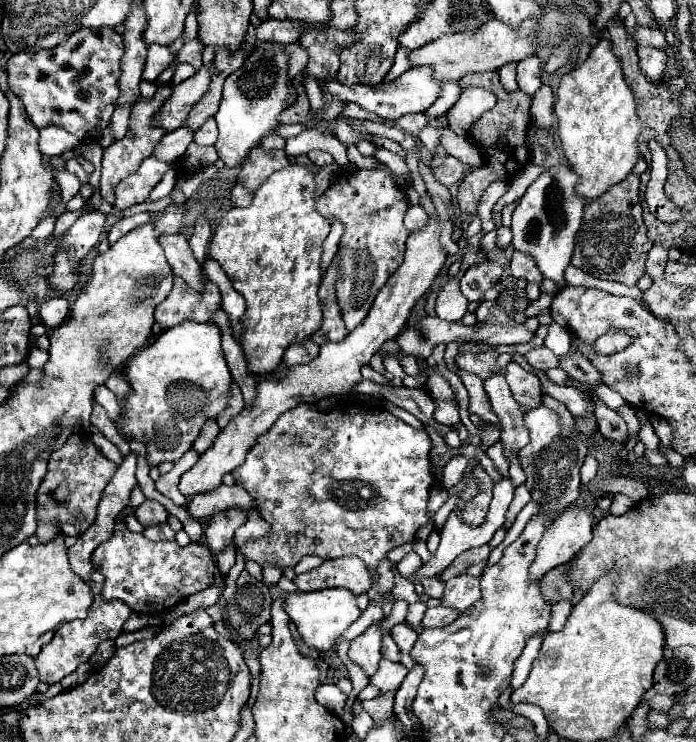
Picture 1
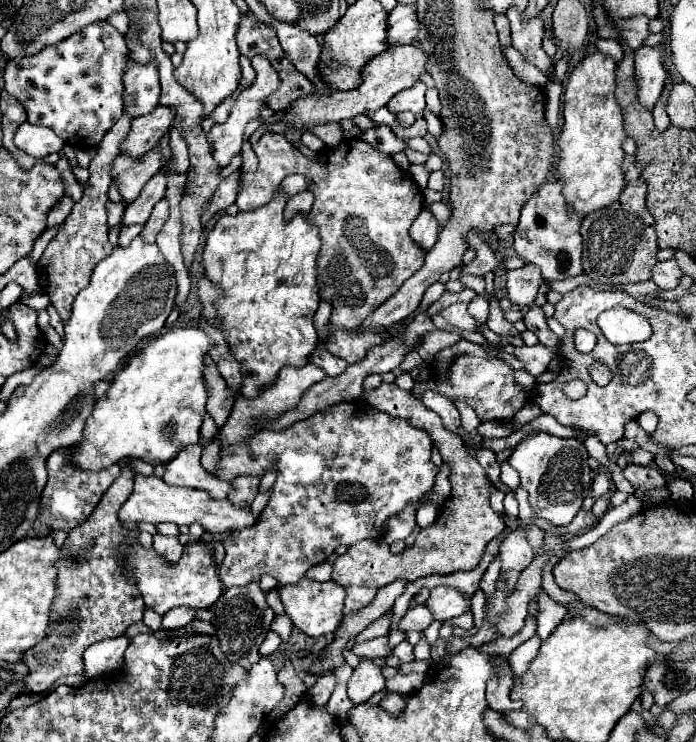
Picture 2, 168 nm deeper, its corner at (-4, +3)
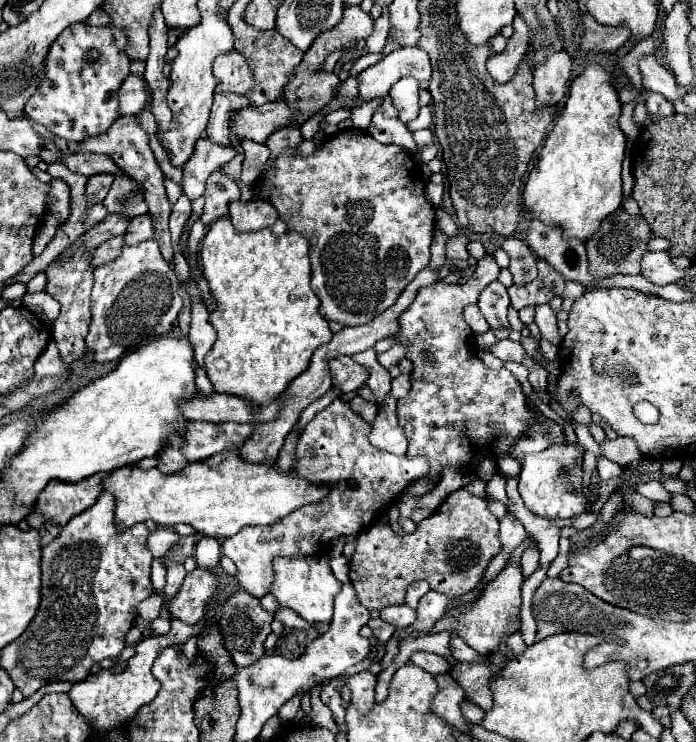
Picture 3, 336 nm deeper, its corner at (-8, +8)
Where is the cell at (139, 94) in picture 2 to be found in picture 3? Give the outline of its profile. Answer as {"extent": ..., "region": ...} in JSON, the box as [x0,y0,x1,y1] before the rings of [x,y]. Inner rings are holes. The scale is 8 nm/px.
{"extent":[118,74,146,116],"region":[[[130,74],[124,84],[118,90],[120,98],[120,116],[136,116],[144,104],[146,104],[146,90],[144,90],[144,80],[138,76]]]}

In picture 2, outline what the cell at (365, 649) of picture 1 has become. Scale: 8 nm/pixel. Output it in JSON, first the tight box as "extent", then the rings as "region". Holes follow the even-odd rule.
{"extent":[348,659,386,705],"region":[[[360,659],[358,667],[354,669],[348,681],[348,697],[358,705],[362,701],[368,701],[374,693],[382,691],[384,687],[386,685],[380,667],[370,659]]]}

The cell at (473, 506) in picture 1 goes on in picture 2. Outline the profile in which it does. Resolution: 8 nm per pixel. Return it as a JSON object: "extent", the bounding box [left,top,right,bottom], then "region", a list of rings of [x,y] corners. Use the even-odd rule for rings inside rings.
{"extent":[332,383,506,617],"region":[[[382,383],[376,389],[362,391],[362,399],[368,405],[374,405],[376,409],[390,413],[392,417],[406,419],[410,425],[424,429],[432,437],[434,445],[438,445],[438,449],[442,453],[442,459],[452,465],[452,473],[450,473],[452,495],[446,499],[436,523],[418,533],[412,549],[404,549],[404,553],[392,555],[384,539],[360,541],[360,543],[354,543],[352,547],[348,547],[348,551],[334,561],[332,581],[342,585],[348,593],[348,597],[345,598],[344,617],[366,607],[374,599],[374,595],[380,587],[384,587],[396,579],[414,581],[418,577],[428,577],[432,573],[446,575],[446,573],[462,571],[462,569],[464,571],[474,569],[482,559],[486,543],[497,537],[506,528],[500,515],[492,511],[492,507],[490,507],[490,479],[488,479],[486,471],[476,461],[476,457],[466,455],[468,451],[464,447],[464,441],[458,435],[454,435],[452,431],[448,431],[442,425],[442,419],[434,411],[426,409],[422,405],[422,401],[414,399],[414,395],[410,391],[400,389],[396,383]]]}

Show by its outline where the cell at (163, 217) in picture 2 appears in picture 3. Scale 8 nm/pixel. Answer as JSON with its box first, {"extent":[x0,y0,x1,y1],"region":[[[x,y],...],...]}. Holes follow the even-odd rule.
{"extent":[124,214,154,246],"region":[[[148,214],[144,216],[136,216],[134,220],[130,220],[130,228],[126,228],[124,236],[126,236],[126,246],[130,244],[140,244],[142,240],[150,240],[154,236],[154,228],[152,228],[152,218]]]}

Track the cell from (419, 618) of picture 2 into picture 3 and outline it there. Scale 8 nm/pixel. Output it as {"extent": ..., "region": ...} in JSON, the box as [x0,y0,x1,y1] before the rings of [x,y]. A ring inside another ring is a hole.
{"extent":[380,604,416,628],"region":[[[402,604],[402,606],[386,606],[380,612],[380,618],[386,620],[388,624],[392,624],[394,628],[406,628],[416,620],[416,610],[408,608],[406,604]]]}

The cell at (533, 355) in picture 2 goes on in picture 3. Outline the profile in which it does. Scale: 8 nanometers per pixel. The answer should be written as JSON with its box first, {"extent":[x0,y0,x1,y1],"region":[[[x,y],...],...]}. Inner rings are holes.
{"extent":[490,340,524,362],"region":[[[498,340],[494,346],[490,346],[490,352],[500,358],[500,360],[514,360],[514,362],[522,362],[524,358],[524,348],[520,342],[512,342],[512,340]]]}

